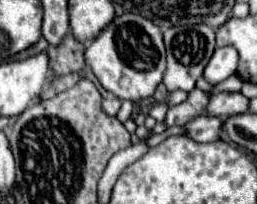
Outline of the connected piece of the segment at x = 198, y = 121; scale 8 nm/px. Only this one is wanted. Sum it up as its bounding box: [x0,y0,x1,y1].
[184,115,224,143]

